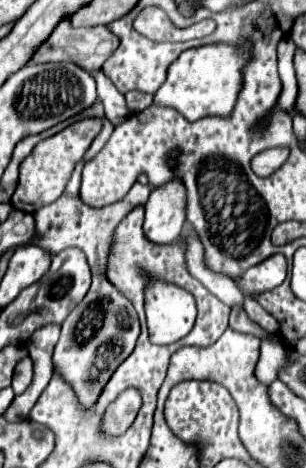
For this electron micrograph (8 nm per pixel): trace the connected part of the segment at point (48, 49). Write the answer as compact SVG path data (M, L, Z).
M68 17L56 25L56 31L52 31L52 35L44 43L40 43L40 47L36 49L36 55L32 55L28 63L34 65L34 63L48 63L48 61L72 61L92 73L96 71L96 67L102 67L102 63L112 55L112 51L116 51L116 47L118 47L118 37L112 35L106 27L74 29Z

